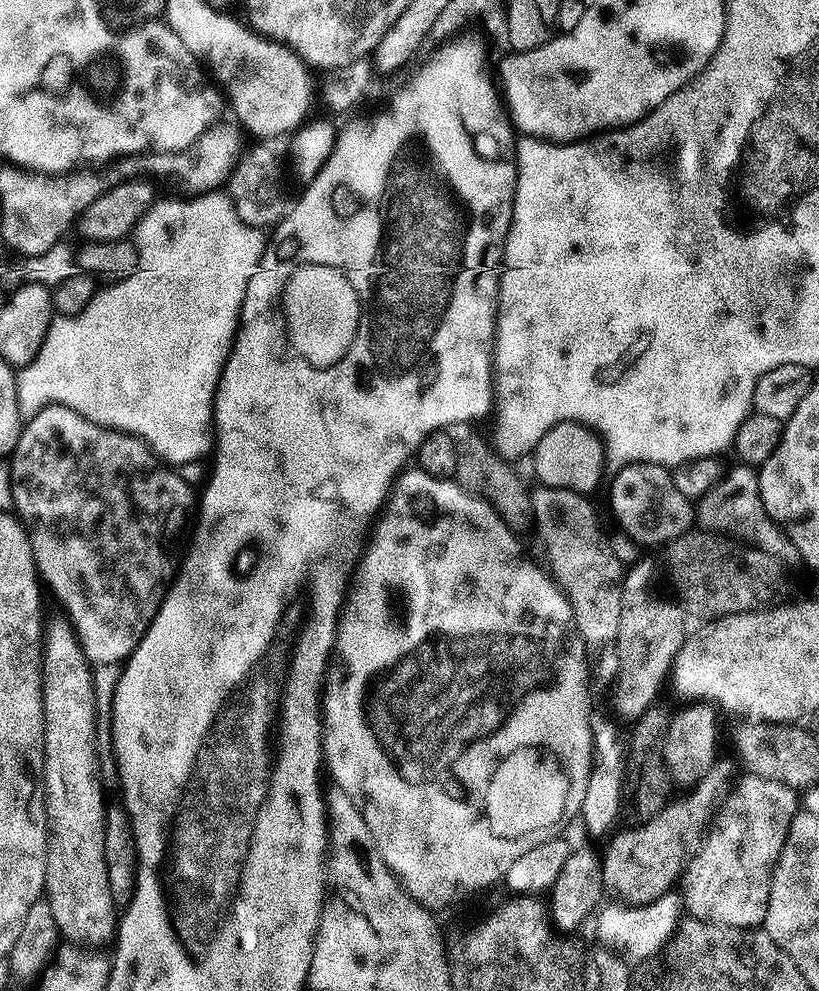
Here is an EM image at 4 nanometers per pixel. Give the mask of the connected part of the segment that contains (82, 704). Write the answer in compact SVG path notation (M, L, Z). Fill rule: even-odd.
M67 615L47 617L42 628L42 659L40 662L40 693L44 703L44 774L42 787L44 790L44 813L48 819L48 857L46 858L46 874L44 875L43 895L50 906L50 914L54 914L57 933L64 936L72 944L85 944L85 949L96 950L99 944L104 944L113 939L118 931L118 909L112 901L110 886L106 878L106 858L104 857L104 825L106 823L106 807L104 808L104 795L106 789L100 782L100 757L96 750L96 682L94 668L86 658L86 654L80 645L80 639L76 637L76 631L72 629L72 622Z

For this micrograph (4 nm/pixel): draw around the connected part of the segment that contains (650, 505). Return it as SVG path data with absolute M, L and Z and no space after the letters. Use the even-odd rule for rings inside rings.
M627 464L612 479L612 512L624 532L640 544L667 545L694 524L694 504L678 490L675 475L661 464Z

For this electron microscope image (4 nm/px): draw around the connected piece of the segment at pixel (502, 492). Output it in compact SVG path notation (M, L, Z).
M464 436L454 444L454 480L464 492L468 492L477 500L483 500L497 513L505 527L517 534L533 527L532 504L526 488L520 485L516 472L509 461L497 455L489 443L476 436Z

